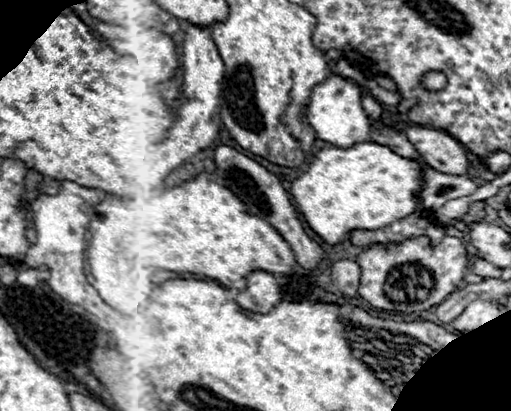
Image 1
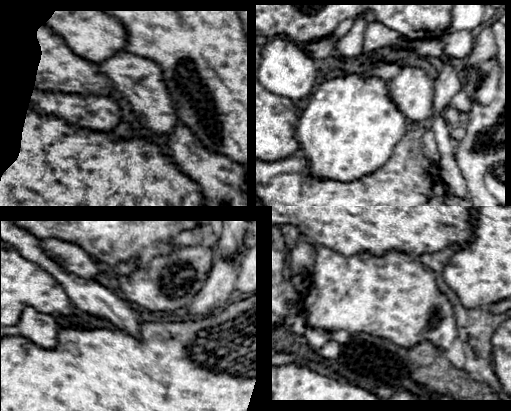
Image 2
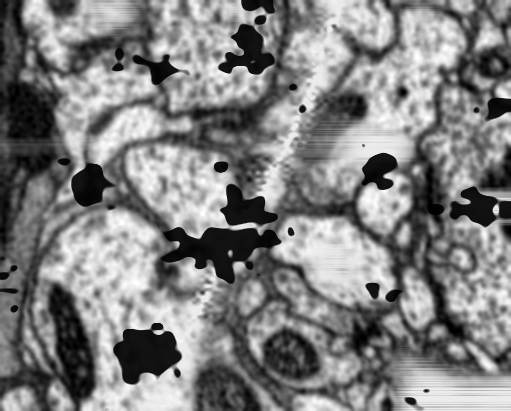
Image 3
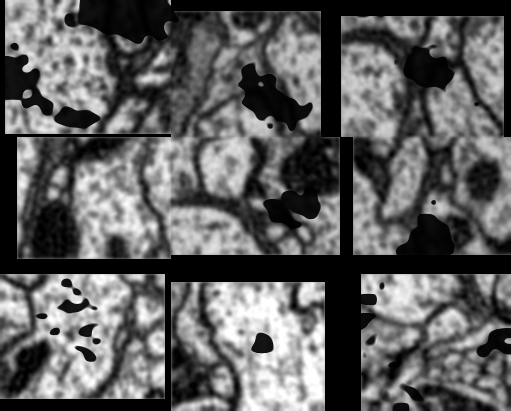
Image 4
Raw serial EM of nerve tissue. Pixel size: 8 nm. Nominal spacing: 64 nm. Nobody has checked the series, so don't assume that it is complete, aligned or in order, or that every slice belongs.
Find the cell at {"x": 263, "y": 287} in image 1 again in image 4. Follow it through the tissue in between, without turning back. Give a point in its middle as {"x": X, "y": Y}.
{"x": 315, "y": 287}

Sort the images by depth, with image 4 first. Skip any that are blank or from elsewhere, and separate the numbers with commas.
4, 2, 3, 1

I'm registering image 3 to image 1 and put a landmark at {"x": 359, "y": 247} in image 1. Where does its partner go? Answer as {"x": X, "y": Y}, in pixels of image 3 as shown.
{"x": 281, "y": 288}

